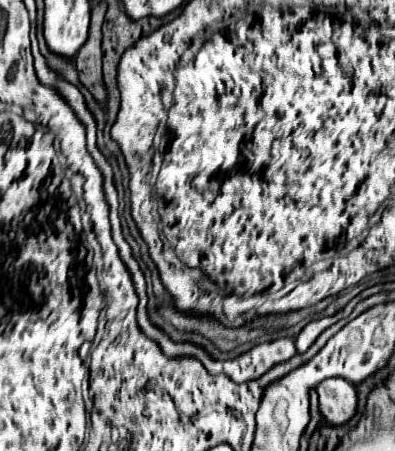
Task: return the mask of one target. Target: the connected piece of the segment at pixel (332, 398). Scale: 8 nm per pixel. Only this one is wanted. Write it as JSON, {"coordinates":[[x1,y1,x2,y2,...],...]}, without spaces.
{"coordinates":[[334,377,322,381,316,391,320,397,320,411,330,425,344,425,354,417,358,397,352,383]]}

